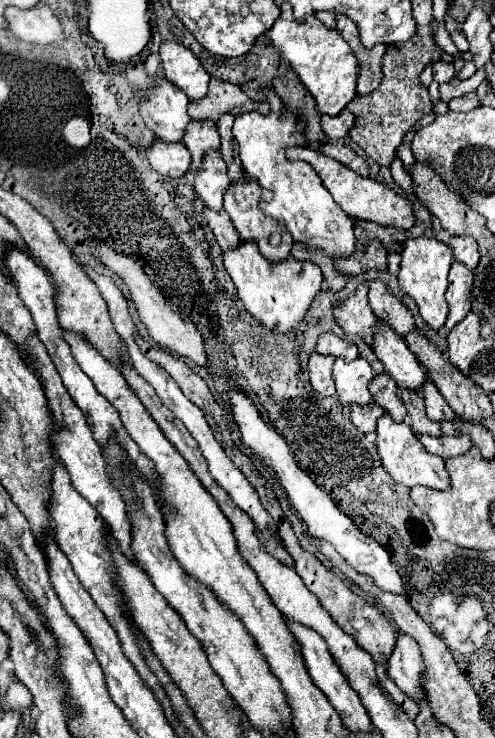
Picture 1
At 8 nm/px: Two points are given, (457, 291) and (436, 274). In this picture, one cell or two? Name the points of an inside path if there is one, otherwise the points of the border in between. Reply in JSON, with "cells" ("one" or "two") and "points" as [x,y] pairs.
{"cells":"two","points":[[444,327],[444,324],[446,323],[449,314],[449,304],[446,302],[445,293],[449,286],[448,278],[453,259]]}

